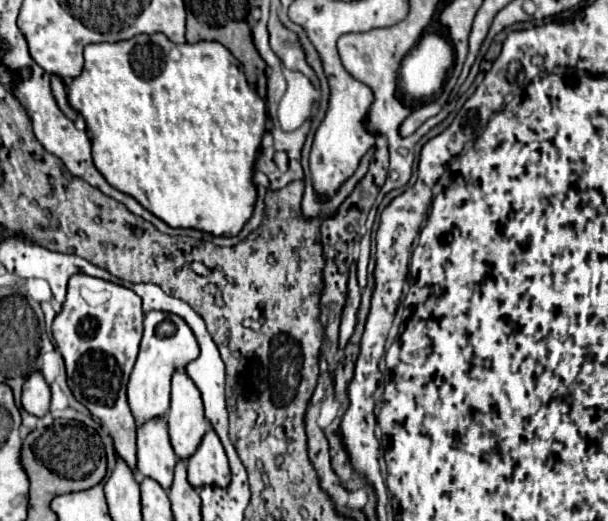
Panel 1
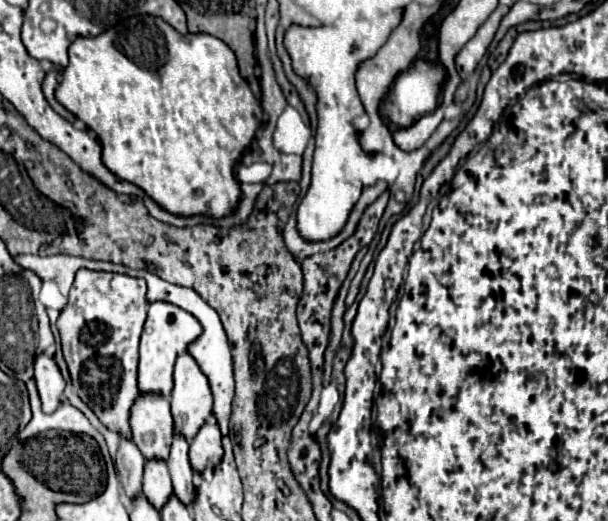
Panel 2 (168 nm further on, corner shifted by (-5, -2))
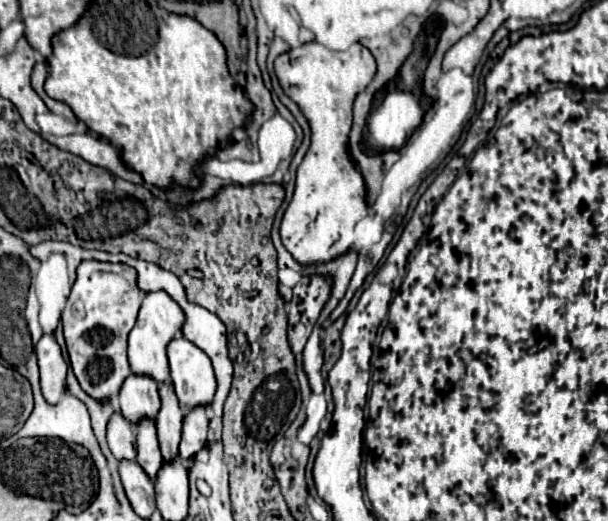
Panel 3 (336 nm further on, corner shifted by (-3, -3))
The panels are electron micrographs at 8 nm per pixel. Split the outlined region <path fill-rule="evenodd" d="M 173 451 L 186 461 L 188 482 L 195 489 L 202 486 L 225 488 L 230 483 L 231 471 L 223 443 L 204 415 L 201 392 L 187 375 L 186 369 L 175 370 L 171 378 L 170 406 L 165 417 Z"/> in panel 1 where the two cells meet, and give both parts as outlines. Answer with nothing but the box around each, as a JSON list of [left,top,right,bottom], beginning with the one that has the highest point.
[[165,369,209,461],[186,427,230,489]]

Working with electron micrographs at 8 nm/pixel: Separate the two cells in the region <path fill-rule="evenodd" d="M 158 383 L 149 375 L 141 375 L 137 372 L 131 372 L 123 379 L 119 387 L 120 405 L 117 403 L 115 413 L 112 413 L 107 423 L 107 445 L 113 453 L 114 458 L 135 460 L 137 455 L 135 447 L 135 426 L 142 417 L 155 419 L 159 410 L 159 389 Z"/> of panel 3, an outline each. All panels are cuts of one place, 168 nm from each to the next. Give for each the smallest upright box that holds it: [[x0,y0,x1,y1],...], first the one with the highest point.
[[117,372,158,427],[107,408,135,460]]

